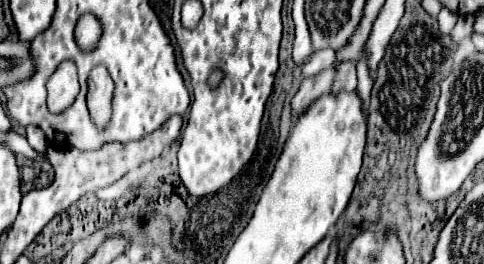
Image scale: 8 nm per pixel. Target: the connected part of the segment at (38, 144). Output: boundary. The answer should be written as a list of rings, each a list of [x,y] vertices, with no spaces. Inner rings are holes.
[[[29,125],[26,127],[26,139],[29,145],[34,149],[36,152],[45,153],[48,148],[48,140],[46,139],[46,135],[42,129],[36,127],[34,125]],[[43,133],[43,143],[40,134]]]

